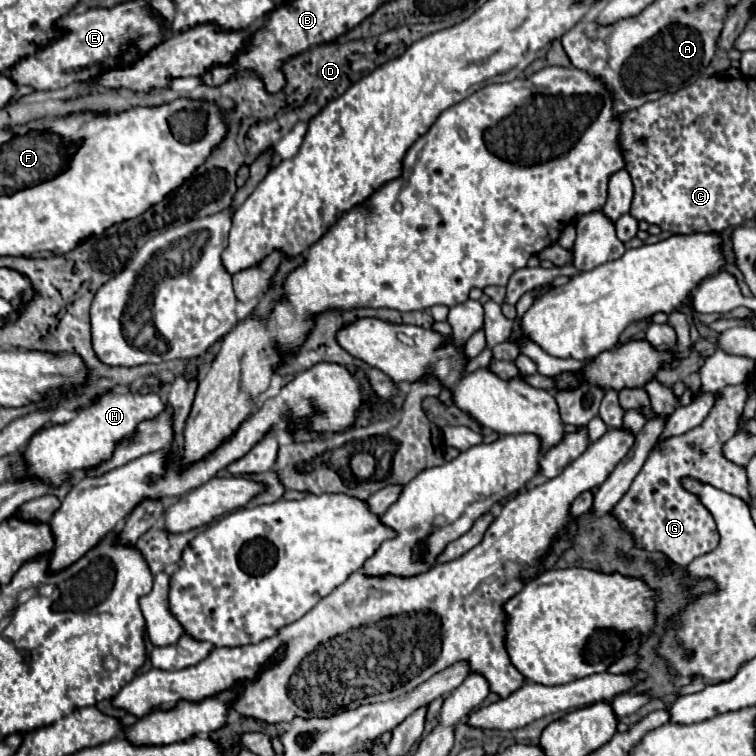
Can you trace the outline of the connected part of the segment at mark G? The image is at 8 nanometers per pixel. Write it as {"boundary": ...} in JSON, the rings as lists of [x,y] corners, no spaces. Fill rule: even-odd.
{"boundary":[[[740,384],[740,386],[726,386],[718,392],[720,400],[716,400],[716,408],[712,408],[704,424],[680,436],[670,436],[656,444],[656,448],[650,452],[648,460],[644,462],[644,468],[638,472],[636,480],[632,482],[630,490],[612,510],[616,518],[622,524],[626,524],[626,528],[636,536],[638,546],[650,552],[662,552],[678,566],[686,566],[696,556],[702,556],[712,548],[716,548],[716,544],[710,544],[716,542],[714,520],[712,516],[708,516],[708,510],[696,500],[696,496],[686,494],[686,490],[680,488],[680,476],[696,476],[698,480],[704,480],[748,502],[746,470],[736,468],[736,464],[728,464],[728,460],[724,460],[720,452],[724,440],[732,438],[738,432],[738,418],[744,410],[748,388]]]}

